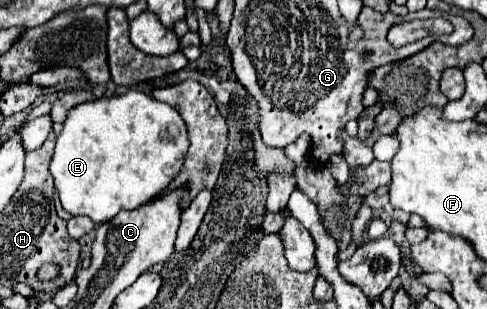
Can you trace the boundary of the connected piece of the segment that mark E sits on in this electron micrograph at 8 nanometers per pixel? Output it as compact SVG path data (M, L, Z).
M129 90L121 96L97 98L71 108L63 122L63 130L57 136L49 172L55 188L59 190L61 206L71 216L89 216L95 224L103 224L115 218L119 210L133 210L165 190L179 172L187 148L187 128L179 112L165 102L151 100L151 96L143 92Z

